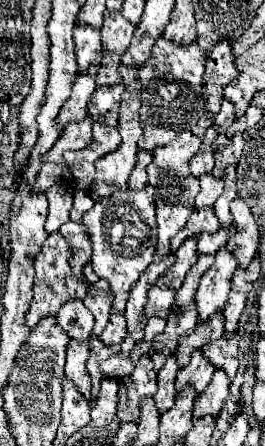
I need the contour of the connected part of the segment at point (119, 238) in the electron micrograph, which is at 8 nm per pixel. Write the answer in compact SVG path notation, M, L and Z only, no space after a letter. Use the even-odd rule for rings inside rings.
M146 187L142 191L118 191L110 201L100 199L94 203L94 207L84 215L84 225L88 227L94 255L92 255L92 267L94 273L100 279L106 279L114 303L112 313L106 329L100 335L100 341L104 345L116 345L126 335L126 319L124 319L124 307L128 301L128 291L132 283L146 271L146 267L152 263L156 253L156 201L154 201L154 189Z

